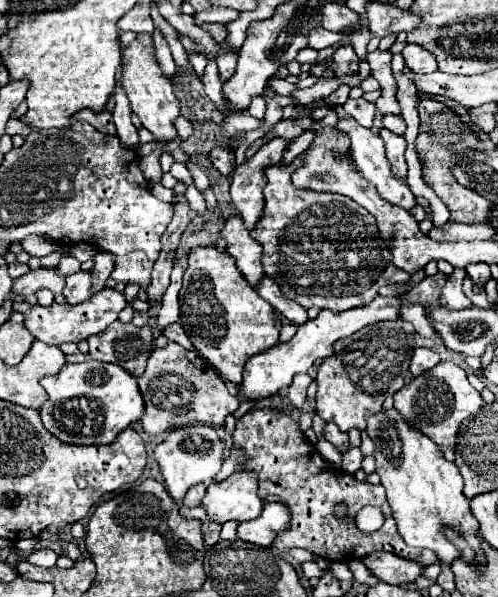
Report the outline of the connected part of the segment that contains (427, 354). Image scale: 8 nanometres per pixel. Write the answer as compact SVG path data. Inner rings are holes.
M416 349L412 355L412 361L410 361L410 373L422 375L424 371L432 369L438 361L440 361L440 357L432 349Z

